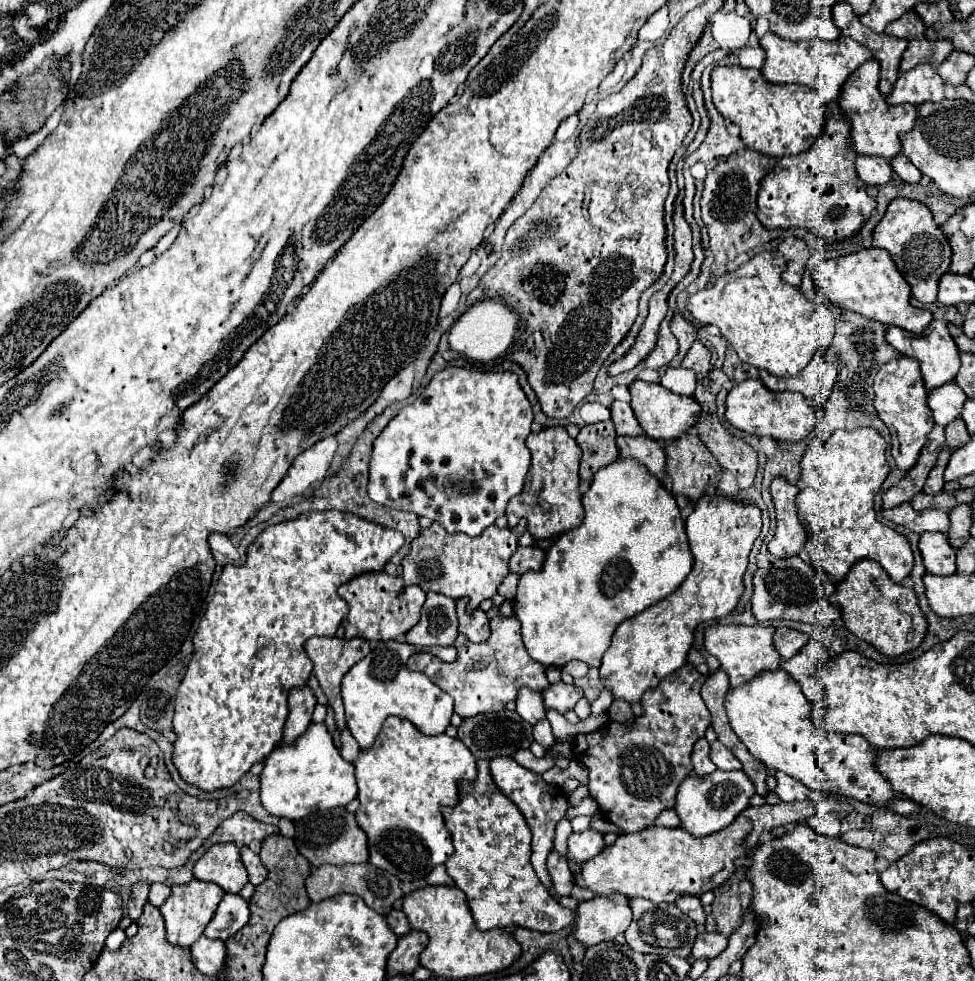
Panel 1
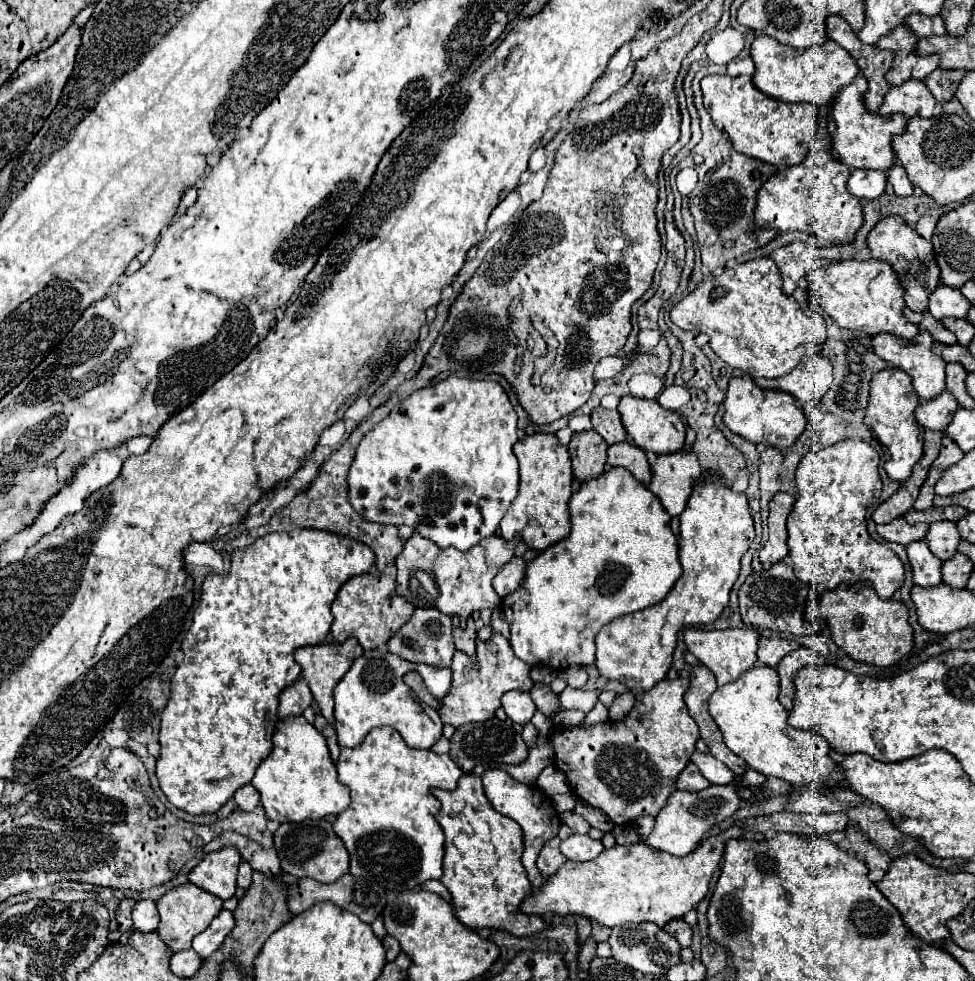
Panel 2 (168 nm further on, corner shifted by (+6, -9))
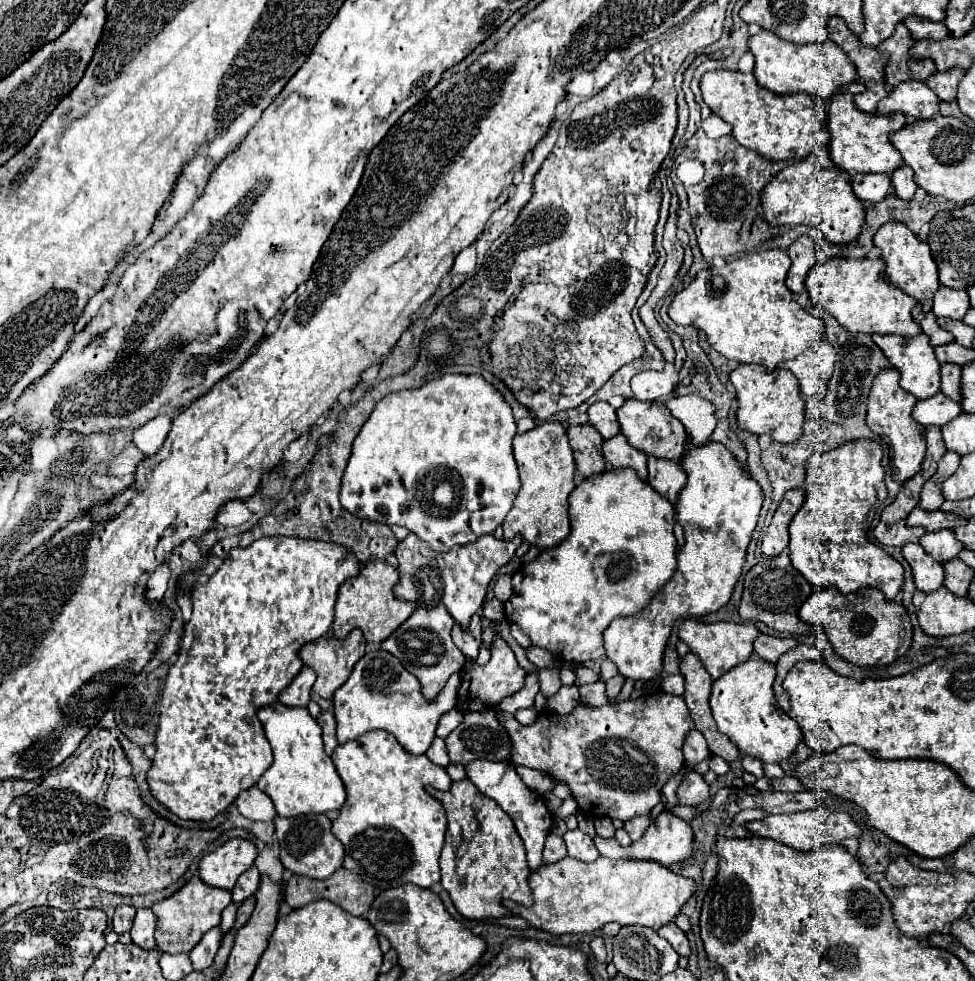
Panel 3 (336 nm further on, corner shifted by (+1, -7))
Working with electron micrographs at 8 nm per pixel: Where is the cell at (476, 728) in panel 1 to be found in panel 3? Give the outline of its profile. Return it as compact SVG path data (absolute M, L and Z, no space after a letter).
M482 711L482 713L466 713L464 721L446 737L446 747L452 763L468 765L478 759L488 761L510 761L512 757L512 741L504 725L498 721L494 711Z

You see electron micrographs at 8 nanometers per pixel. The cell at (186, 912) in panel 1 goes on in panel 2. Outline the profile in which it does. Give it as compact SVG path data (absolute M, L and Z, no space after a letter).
M185 883L179 887L173 887L171 891L167 891L159 901L157 901L157 911L161 915L161 923L159 923L159 937L163 939L163 943L171 949L171 951L183 951L191 947L191 941L195 935L199 935L201 931L205 931L209 927L209 923L213 921L213 917L223 909L223 901L217 895L207 893L205 889L193 885L193 883Z

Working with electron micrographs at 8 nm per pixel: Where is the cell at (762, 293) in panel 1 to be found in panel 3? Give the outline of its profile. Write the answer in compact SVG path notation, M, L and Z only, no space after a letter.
M768 249L754 255L746 255L742 259L736 259L722 269L710 267L696 275L696 279L674 297L668 315L678 325L692 325L696 329L706 331L708 343L726 359L738 361L738 363L756 363L762 365L766 371L774 371L778 363L790 361L806 351L806 347L814 345L824 333L824 323L804 311L790 289L786 287L786 273L790 269L790 257L782 249Z

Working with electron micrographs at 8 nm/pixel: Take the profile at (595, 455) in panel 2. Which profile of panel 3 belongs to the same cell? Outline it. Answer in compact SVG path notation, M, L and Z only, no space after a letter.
M570 425L568 427L570 447L574 451L576 469L584 477L598 475L606 469L604 453L602 453L602 435L592 425Z

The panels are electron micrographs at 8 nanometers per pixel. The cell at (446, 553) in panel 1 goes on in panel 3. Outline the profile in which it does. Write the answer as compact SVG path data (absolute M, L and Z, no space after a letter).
M410 533L404 541L398 543L394 555L398 557L398 571L400 571L400 583L394 587L396 597L412 601L420 607L434 607L438 603L444 603L454 621L460 623L464 629L468 627L472 615L478 613L478 609L482 607L492 577L498 573L502 565L510 561L506 553L506 541L496 539L494 535L482 535L474 543L452 547L448 553L438 553L432 551L426 545L426 541Z

